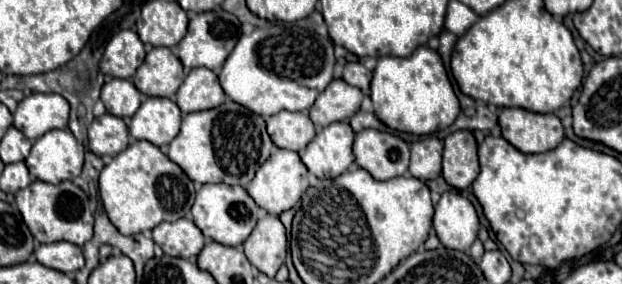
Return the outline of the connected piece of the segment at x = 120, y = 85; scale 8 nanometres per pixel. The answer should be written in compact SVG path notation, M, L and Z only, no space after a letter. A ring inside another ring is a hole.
M110 79L102 87L102 103L116 117L132 117L142 103L142 93L128 79Z

